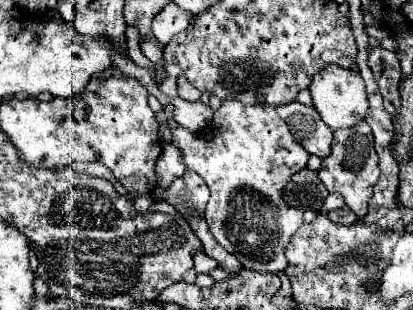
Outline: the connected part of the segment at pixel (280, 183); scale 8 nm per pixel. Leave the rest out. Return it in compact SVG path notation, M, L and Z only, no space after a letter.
M226 100L202 132L192 134L186 128L174 128L172 144L180 150L184 166L196 172L210 188L206 224L218 244L234 254L248 270L272 274L284 272L288 266L284 250L290 242L290 236L302 226L302 210L296 210L284 202L284 190L290 178L306 168L310 152L298 140L294 140L288 124L276 114L276 108L270 104L250 106L238 100Z

